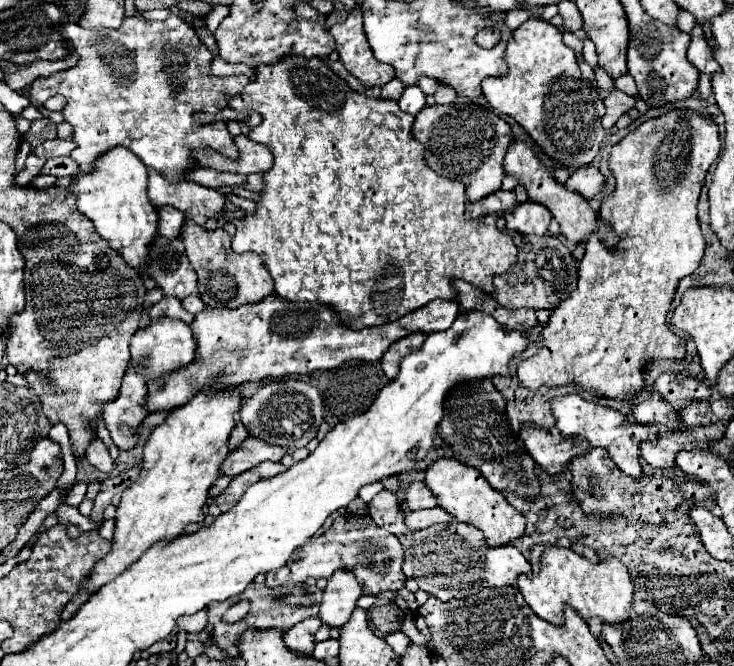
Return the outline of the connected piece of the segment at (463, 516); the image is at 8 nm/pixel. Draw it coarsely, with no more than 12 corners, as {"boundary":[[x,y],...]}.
{"boundary":[[432,462],[424,482],[458,522],[486,544],[506,544],[526,518],[480,470]]}

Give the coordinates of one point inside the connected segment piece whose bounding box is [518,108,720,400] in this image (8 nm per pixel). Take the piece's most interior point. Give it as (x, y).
(600, 337)

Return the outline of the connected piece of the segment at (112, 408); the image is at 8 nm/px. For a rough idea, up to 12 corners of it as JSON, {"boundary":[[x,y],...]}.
{"boundary":[[128,368],[102,404],[110,438],[132,448],[146,418],[146,382]]}

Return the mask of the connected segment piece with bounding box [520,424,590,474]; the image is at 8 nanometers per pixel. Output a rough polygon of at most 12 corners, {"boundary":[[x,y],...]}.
{"boundary":[[522,426],[534,462],[550,474],[588,452],[582,436]]}

